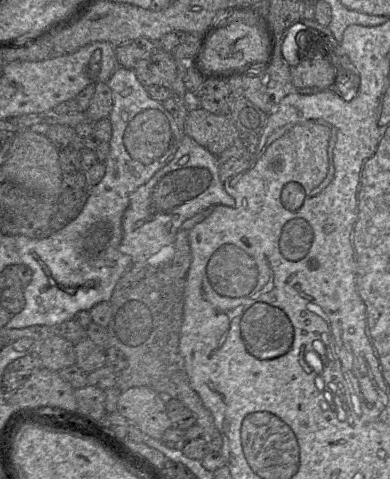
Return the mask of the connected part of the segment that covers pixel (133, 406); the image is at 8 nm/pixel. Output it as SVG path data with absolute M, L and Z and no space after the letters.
M148 387L121 391L116 411L145 435L156 440L160 440L165 430L171 427L166 404L158 392Z

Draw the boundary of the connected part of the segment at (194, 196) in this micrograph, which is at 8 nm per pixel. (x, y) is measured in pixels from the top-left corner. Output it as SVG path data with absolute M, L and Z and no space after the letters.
M183 135L171 161L131 194L122 218L120 252L129 255L133 263L146 263L162 247L174 243L177 231L185 220L207 207L235 206L235 200L223 187L219 169L215 155L190 136Z

